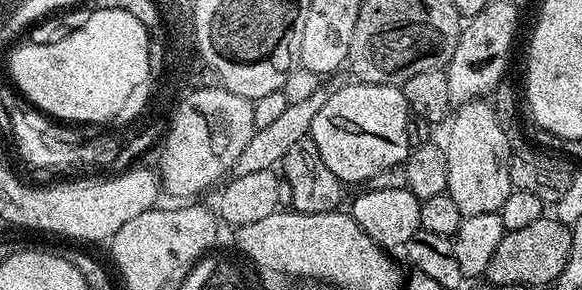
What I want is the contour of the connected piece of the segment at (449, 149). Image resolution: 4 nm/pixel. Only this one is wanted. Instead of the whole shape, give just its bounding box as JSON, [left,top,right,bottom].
[444,99,514,216]

